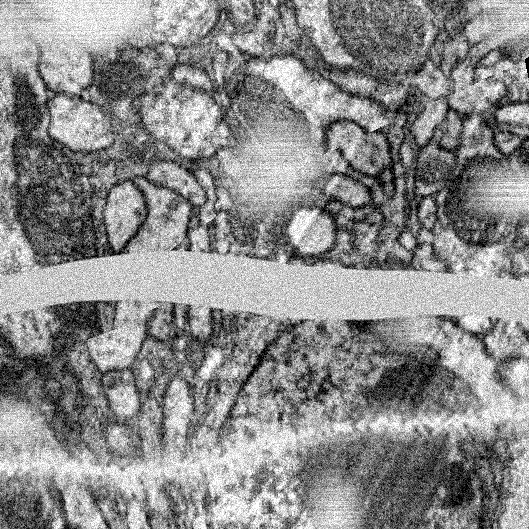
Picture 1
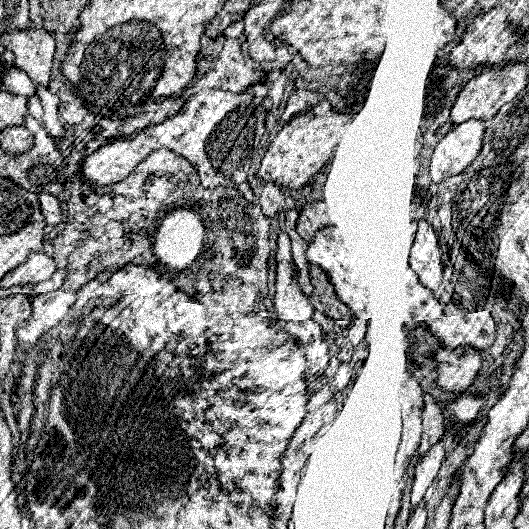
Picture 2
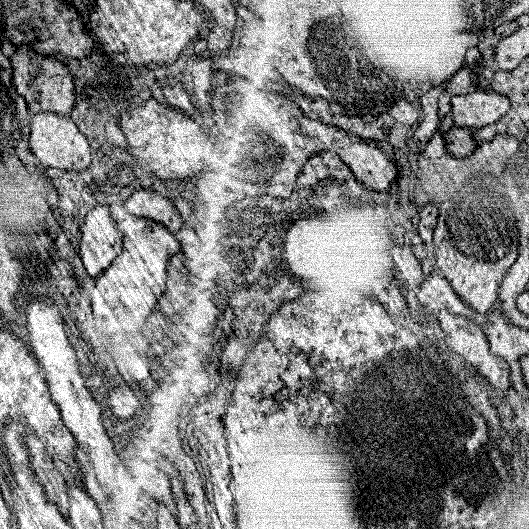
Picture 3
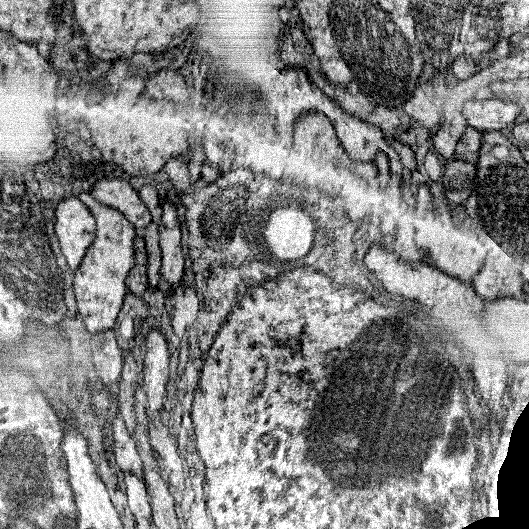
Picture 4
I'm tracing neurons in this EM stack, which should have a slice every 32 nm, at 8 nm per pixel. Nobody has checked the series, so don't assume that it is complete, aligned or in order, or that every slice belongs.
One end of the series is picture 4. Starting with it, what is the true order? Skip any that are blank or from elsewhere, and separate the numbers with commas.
4, 1, 3, 2

